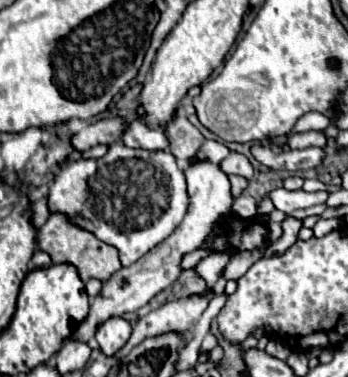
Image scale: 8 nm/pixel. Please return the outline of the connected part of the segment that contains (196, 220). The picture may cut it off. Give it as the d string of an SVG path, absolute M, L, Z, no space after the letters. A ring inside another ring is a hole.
M208 140L208 142L202 144L202 148L198 150L196 158L204 158L206 156L206 162L204 160L194 162L184 172L186 174L186 182L188 182L190 206L188 206L188 212L186 212L182 224L178 224L178 228L164 242L160 242L154 250L150 250L148 254L144 254L138 262L134 262L128 268L122 268L122 270L114 272L112 278L104 282L102 292L94 298L94 302L90 306L90 314L86 316L86 322L82 322L82 326L78 326L78 330L74 330L74 334L70 338L88 342L94 336L96 328L104 320L108 320L110 316L122 316L124 312L134 312L134 310L146 306L158 292L162 292L164 288L168 288L180 276L180 272L182 272L180 262L182 262L182 258L188 252L198 250L210 238L210 234L218 226L220 218L228 218L228 214L232 214L230 208L232 208L233 197L230 183L211 183L220 180L218 178L220 172L218 172L216 166L228 154L230 154L230 150L222 142ZM224 190L226 190L226 193L223 192Z

